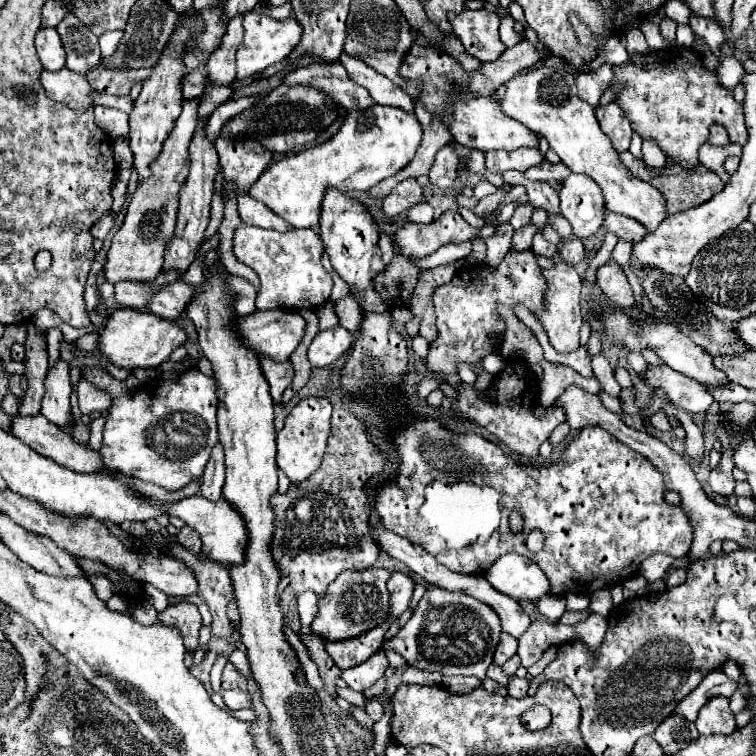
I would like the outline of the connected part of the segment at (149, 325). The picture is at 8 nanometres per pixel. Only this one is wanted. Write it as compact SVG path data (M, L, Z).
M136 308L112 310L108 316L108 324L104 324L104 332L98 334L98 350L112 364L128 370L158 368L184 342L186 342L186 332L180 326L176 326L172 320L164 320Z

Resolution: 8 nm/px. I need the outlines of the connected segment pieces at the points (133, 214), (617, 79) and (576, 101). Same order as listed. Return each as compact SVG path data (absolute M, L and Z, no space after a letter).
M196 98L184 100L182 114L178 116L168 140L164 142L162 154L152 164L152 178L138 184L134 192L128 214L124 218L122 228L114 234L112 246L104 264L104 278L110 284L120 280L154 280L164 264L164 250L168 240L174 236L176 216L178 216L178 192L184 186L188 174L188 144L192 140L192 132L196 132L196 124L200 124L200 116L196 116Z
M668 48L648 54L634 54L628 62L620 66L612 66L614 82L608 90L616 88L616 104L624 108L632 130L640 134L642 140L656 140L660 150L678 166L692 170L700 164L698 150L704 142L708 142L710 126L720 124L728 130L732 142L744 146L746 144L746 124L744 124L744 108L734 100L732 90L724 88L718 82L714 70L708 70L702 62L702 56L692 48Z
M548 66L518 74L506 82L506 94L500 106L510 118L522 122L534 132L540 132L550 142L550 148L560 156L562 164L566 164L572 172L590 176L602 188L606 208L610 212L630 216L642 222L650 232L666 218L662 194L652 184L630 174L630 170L622 164L618 152L612 148L612 142L600 130L594 108L576 96L574 76Z

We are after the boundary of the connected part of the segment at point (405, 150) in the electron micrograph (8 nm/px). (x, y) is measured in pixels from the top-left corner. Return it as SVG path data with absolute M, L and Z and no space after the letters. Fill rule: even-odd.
M372 106L346 114L340 130L322 144L298 150L286 158L272 162L252 184L250 192L264 202L272 212L296 228L318 226L324 192L336 188L340 192L370 190L380 180L394 176L416 154L422 140L422 126L414 112L404 112L392 106Z

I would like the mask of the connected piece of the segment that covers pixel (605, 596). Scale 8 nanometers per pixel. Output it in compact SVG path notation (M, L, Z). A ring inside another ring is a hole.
M604 588L602 592L596 592L596 594L590 595L589 609L597 614L604 614L608 616L614 609L612 602L612 596L610 596L610 590Z

